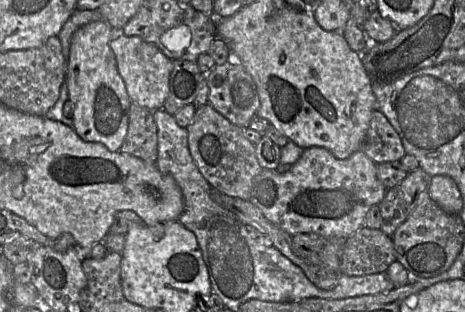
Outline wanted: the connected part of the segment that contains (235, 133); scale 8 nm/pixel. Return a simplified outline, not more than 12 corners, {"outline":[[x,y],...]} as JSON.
{"outline":[[209,103],[188,147],[218,191],[249,200],[263,169],[255,145]]}

